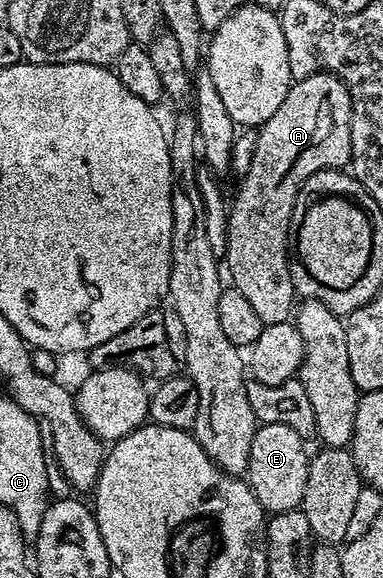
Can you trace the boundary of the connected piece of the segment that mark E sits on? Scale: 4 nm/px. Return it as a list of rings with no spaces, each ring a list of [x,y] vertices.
[[[262,423],[257,426],[254,441],[250,445],[250,461],[246,472],[246,482],[251,487],[254,497],[258,497],[258,501],[264,506],[265,512],[277,515],[283,511],[297,510],[303,504],[310,458],[310,451],[304,447],[307,447],[306,441],[301,435],[294,433],[294,429],[290,429],[290,425]]]

